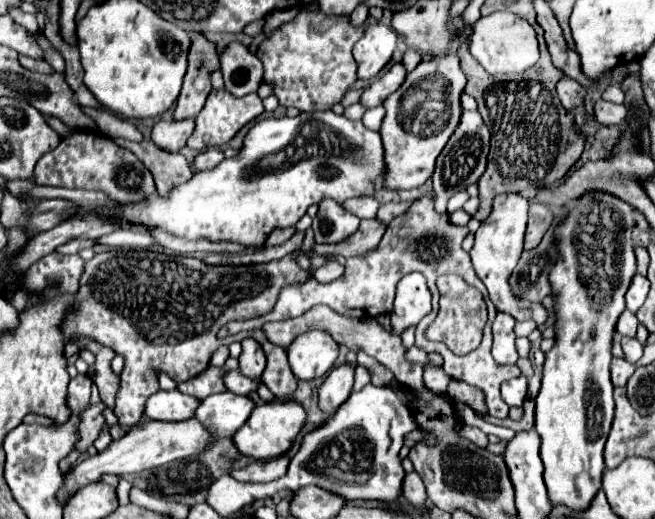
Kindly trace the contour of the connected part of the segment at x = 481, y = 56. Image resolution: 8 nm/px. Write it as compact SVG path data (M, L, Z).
M496 11L496 13L490 13L490 15L478 19L478 23L474 25L470 51L472 51L472 57L488 73L494 73L494 75L496 73L520 73L520 71L526 71L540 57L534 27L528 21L524 21L518 15L508 13L508 11Z

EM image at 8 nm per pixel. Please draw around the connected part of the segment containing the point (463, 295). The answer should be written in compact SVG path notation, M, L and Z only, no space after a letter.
M442 275L438 279L438 289L440 289L440 313L428 327L426 337L446 343L458 355L474 351L480 345L482 329L486 325L486 305L482 301L482 295L476 293L474 287L466 285L456 275Z

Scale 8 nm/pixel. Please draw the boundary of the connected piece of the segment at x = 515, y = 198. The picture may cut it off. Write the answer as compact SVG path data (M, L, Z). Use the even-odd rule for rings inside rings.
M508 193L508 195L496 195L492 201L492 213L482 221L480 229L474 233L474 247L470 251L472 265L476 275L482 279L490 293L490 301L496 305L498 311L504 311L512 315L516 321L526 321L534 319L538 325L546 321L548 311L540 303L528 303L520 301L512 295L508 287L508 277L514 271L520 253L522 253L522 243L524 243L524 229L526 229L526 219L528 219L528 205L530 201L522 197L520 193Z

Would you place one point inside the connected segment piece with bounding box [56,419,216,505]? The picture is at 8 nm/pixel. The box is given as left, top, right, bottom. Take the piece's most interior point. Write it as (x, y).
(149, 444)

